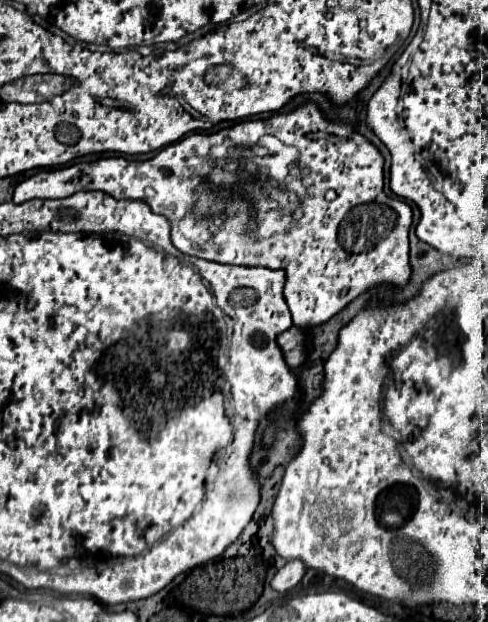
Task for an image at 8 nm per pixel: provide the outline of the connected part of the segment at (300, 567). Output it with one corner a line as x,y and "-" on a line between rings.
288,562
286,566
282,566
274,574
274,578
270,580
270,586
276,592
286,592
286,590
294,588
302,576
304,576
304,564
302,562

